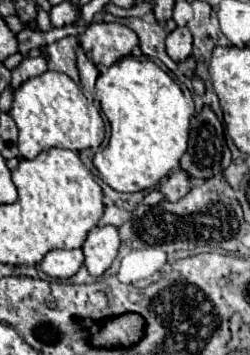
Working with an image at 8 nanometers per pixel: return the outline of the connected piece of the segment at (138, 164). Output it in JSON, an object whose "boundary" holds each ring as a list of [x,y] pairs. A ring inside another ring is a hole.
{"boundary":[[[122,57],[98,75],[94,99],[110,121],[110,133],[114,131],[112,127],[118,131],[110,135],[108,147],[94,155],[94,167],[106,185],[122,193],[146,191],[158,185],[164,175],[178,169],[178,161],[188,143],[194,101],[164,69],[150,59]]]}

